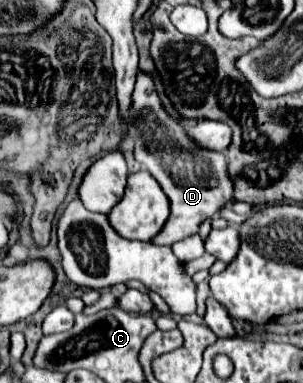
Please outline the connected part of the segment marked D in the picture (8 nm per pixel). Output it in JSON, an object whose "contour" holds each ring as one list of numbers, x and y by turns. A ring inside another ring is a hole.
{"contour":[[141,69,137,73,137,83,135,83,135,89,133,89,133,105,129,107,125,129,127,129,127,135,131,135,133,141,135,141,135,161,139,161,159,181,165,195,171,199,171,215,169,215,163,231,153,239,155,245,173,245,173,243,177,243,185,237,191,237,191,235,199,233,199,225,205,219,211,219,213,215,219,213,219,209,233,203,233,181,229,179,229,173,227,173,225,153,197,147,189,139,187,129,175,117,171,117,165,111,159,95,157,95,153,75,145,73]]}

